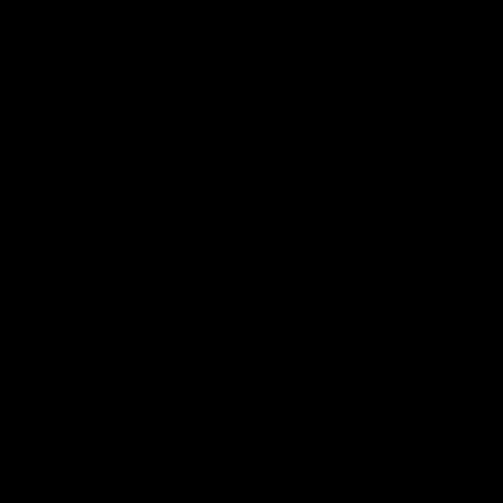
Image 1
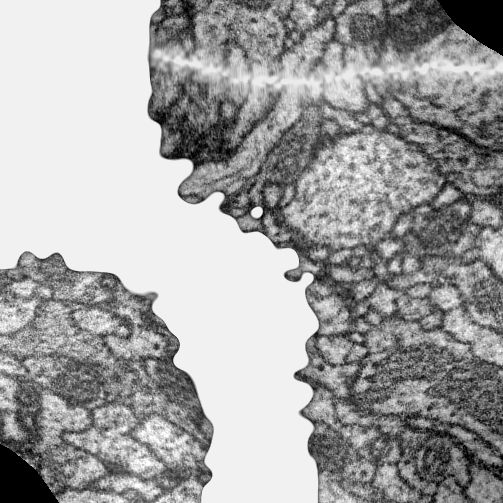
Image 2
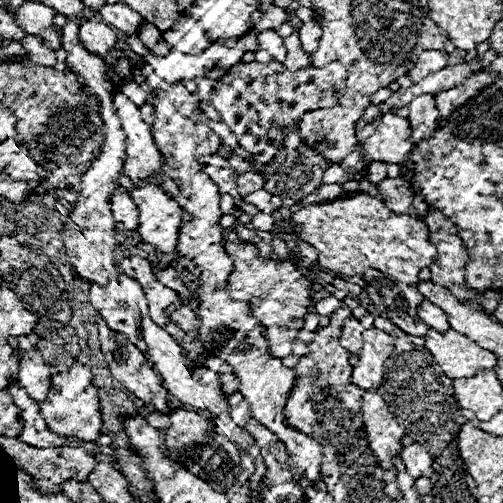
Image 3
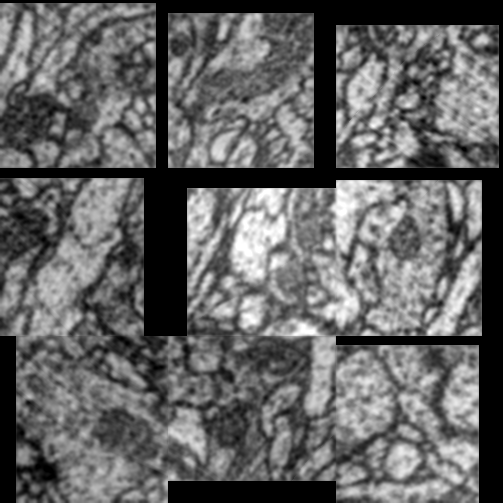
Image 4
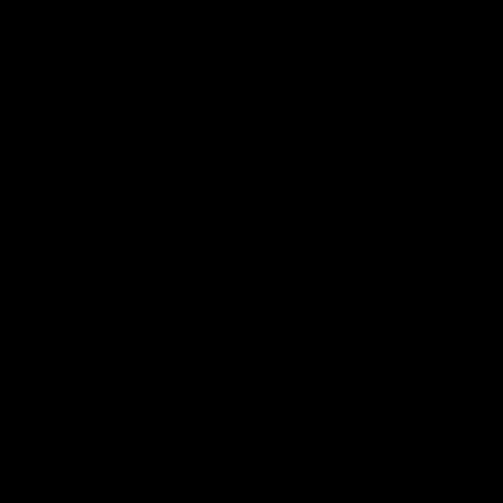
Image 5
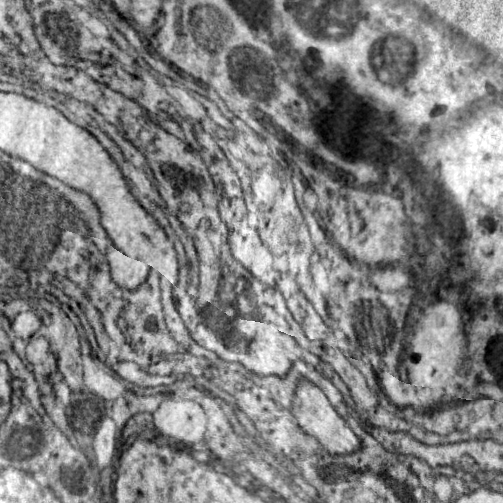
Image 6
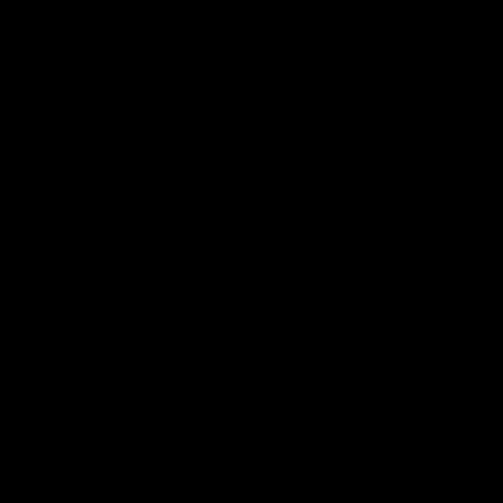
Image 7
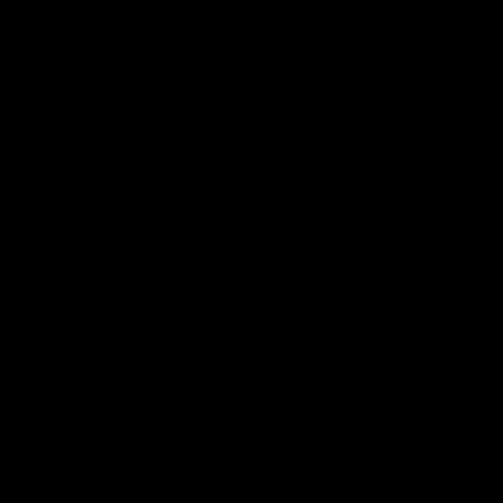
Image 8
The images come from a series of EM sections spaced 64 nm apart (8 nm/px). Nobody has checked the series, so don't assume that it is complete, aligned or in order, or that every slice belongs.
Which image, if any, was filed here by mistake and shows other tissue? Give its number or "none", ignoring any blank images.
6

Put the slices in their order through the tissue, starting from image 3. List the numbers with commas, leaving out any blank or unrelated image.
3, 2, 4

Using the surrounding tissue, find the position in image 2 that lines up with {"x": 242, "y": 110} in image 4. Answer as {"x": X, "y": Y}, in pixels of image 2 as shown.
{"x": 367, "y": 358}

